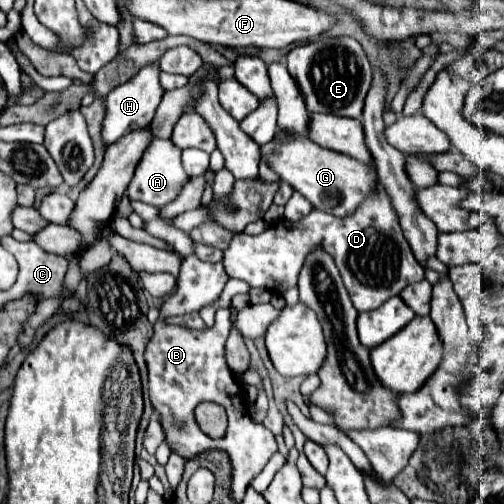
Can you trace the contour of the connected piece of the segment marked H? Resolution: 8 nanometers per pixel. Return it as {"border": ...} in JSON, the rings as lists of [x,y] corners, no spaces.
{"border":[[[150,62],[138,70],[136,76],[132,76],[126,84],[116,86],[108,96],[106,96],[106,118],[104,118],[104,128],[102,128],[102,138],[106,144],[116,142],[124,134],[144,128],[152,122],[154,112],[162,100],[164,88],[160,86],[160,66],[158,62]]]}

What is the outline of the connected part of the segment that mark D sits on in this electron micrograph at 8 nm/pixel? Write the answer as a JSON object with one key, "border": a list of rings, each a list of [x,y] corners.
{"border":[[[380,182],[372,194],[366,196],[362,206],[358,206],[358,212],[346,218],[312,210],[298,222],[282,220],[272,224],[272,228],[260,236],[236,234],[228,246],[228,252],[224,252],[224,268],[230,278],[244,280],[252,288],[284,294],[290,286],[296,286],[308,250],[320,244],[334,258],[358,312],[374,310],[388,298],[398,296],[408,284],[424,280],[424,268],[416,262],[398,224],[398,216],[392,210],[390,196]]]}

